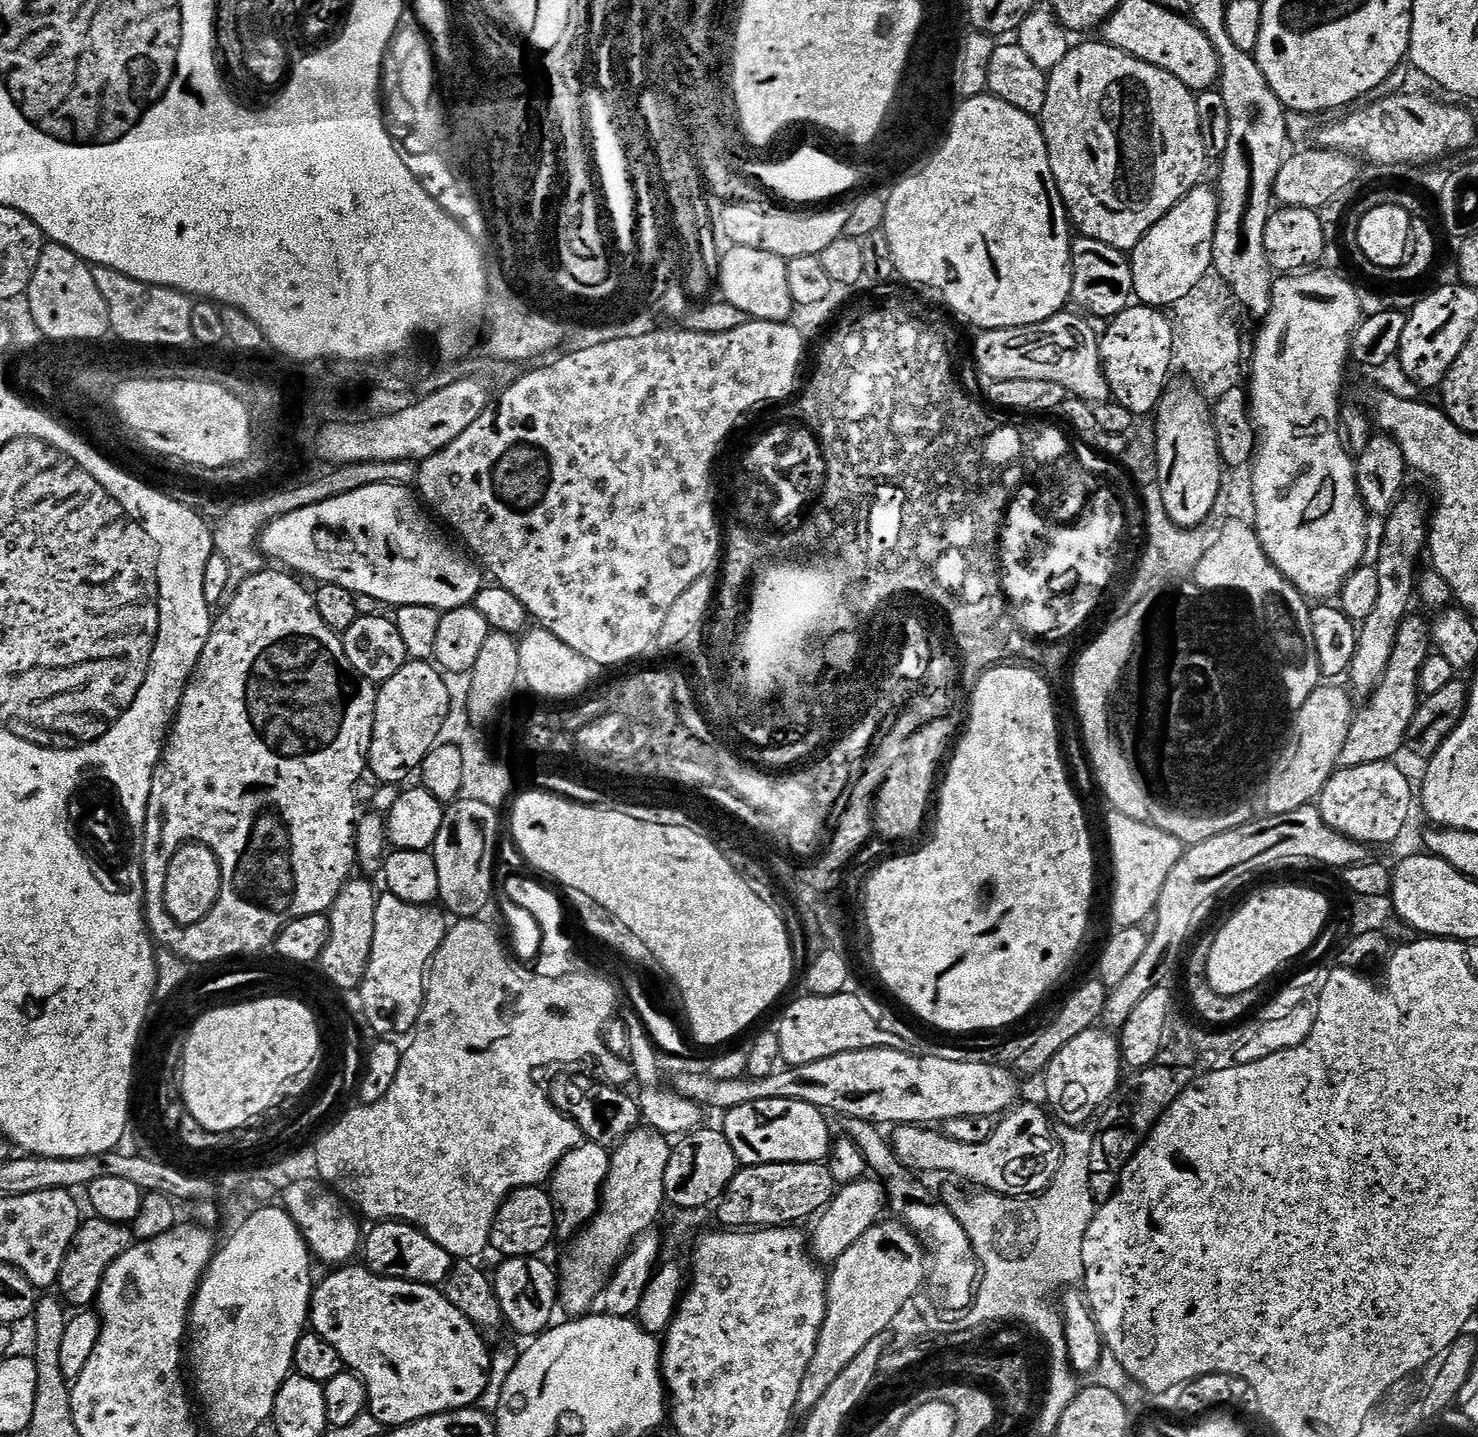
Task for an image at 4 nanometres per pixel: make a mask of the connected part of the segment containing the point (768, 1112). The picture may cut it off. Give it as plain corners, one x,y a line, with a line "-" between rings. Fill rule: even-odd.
766,1098
746,1102
746,1106
727,1109
723,1113
722,1131
730,1142
737,1161
749,1164
801,1164
827,1161
834,1136
828,1133
825,1113
806,1102
786,1098

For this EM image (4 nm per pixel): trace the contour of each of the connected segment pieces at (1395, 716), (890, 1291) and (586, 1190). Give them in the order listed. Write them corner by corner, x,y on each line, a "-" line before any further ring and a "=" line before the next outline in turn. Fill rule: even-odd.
1415,614
1409,615
1400,623
1398,638
1390,654
1390,662
1384,676
1372,695
1367,697
1364,709
1355,713
1350,734
1338,754
1340,768
1353,768
1359,764
1369,764
1379,760
1391,761
1392,756
1406,744
1408,727
1418,707
1420,692
1420,668
1430,655
1430,628
1423,624
-
1429,648
1429,649
1428,649
=
878,1222
842,1258
831,1265
828,1277
828,1297
826,1298
826,1318
822,1322
822,1330
818,1334
818,1342
814,1350
814,1358
810,1358
810,1366
806,1366
806,1374
802,1378
802,1390
798,1390
797,1409
807,1410
822,1402
822,1394
830,1390
834,1378
854,1362
854,1358
874,1338
885,1335
893,1327
895,1318
908,1302
915,1300
920,1288
926,1284
926,1248
921,1237
899,1222
884,1224
=
581,1142
556,1163
550,1175
550,1185
552,1184
550,1195
552,1204
556,1207
555,1235
557,1237
575,1237
576,1233
596,1215
611,1165
612,1158
609,1149
589,1142

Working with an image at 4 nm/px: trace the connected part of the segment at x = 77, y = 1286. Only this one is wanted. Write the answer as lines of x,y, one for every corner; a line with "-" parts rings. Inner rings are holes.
99,1218
91,1219
85,1219
81,1223
80,1229
76,1231
76,1237
73,1238
72,1244
69,1245
68,1253
60,1267
58,1289
60,1288
61,1293
59,1292
59,1295
69,1305
72,1303
73,1309
76,1310
87,1309
93,1303
106,1270
134,1243
134,1237
129,1225
115,1224
109,1220

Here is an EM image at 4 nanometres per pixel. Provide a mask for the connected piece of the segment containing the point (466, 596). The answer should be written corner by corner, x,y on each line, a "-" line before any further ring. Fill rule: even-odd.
403,484
366,486
268,521
258,537
258,547
269,561
277,560
280,563
277,565
301,577
320,584
337,584
358,595
369,595
384,606
430,606
439,608
441,613
469,607
482,587
481,569
463,551
448,548
443,534
416,509
416,504
413,489

